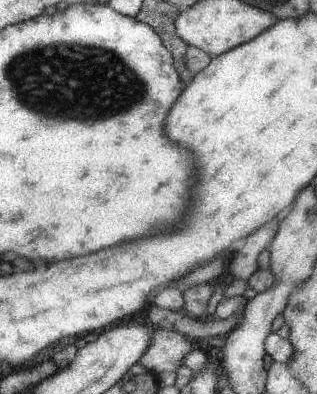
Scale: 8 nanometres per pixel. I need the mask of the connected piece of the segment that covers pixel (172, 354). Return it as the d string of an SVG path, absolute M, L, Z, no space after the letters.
M157 327L153 344L139 360L140 365L156 375L159 372L177 372L184 365L183 360L193 352L191 342L180 332Z

